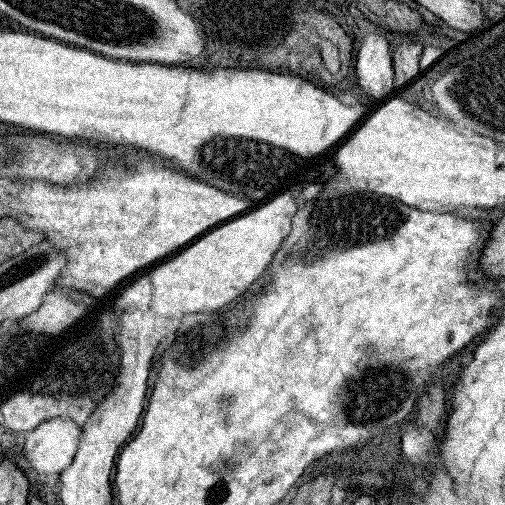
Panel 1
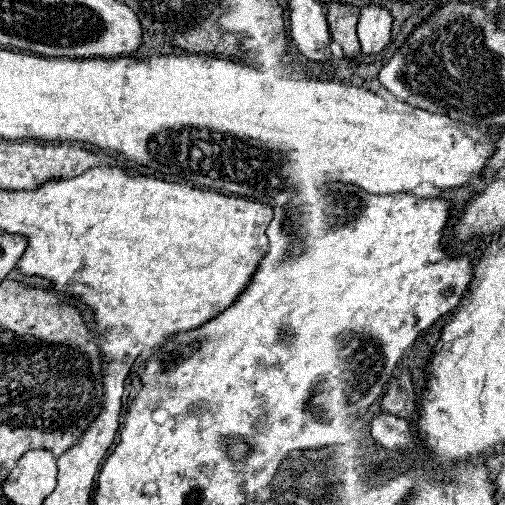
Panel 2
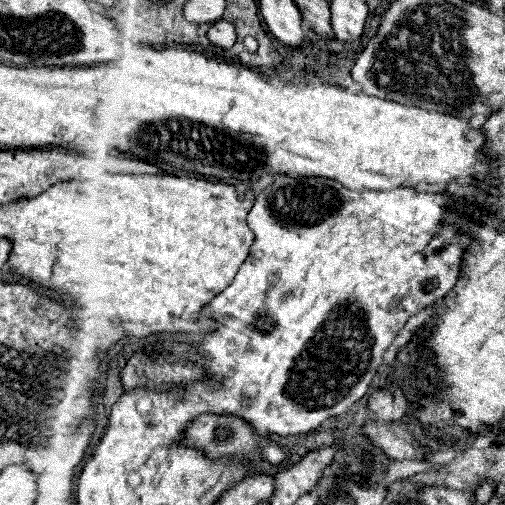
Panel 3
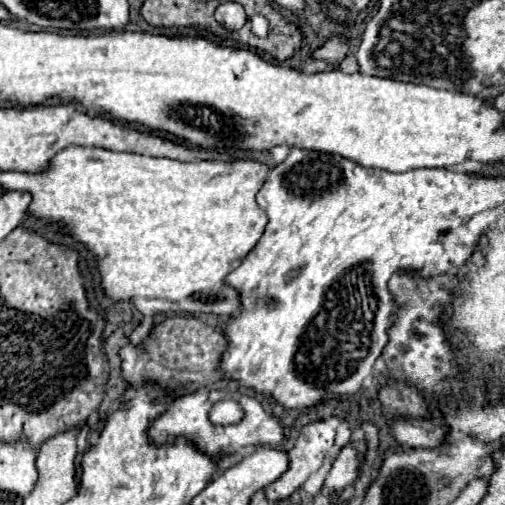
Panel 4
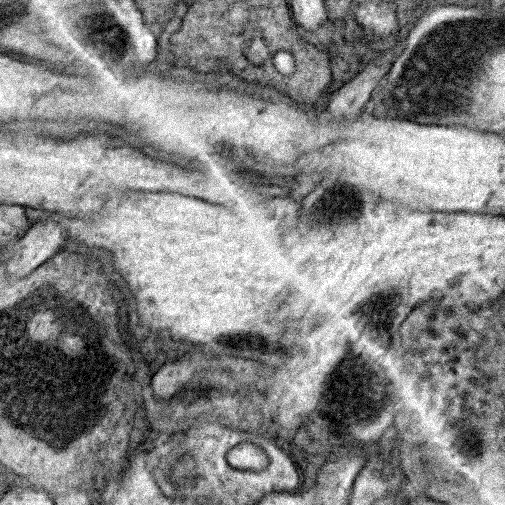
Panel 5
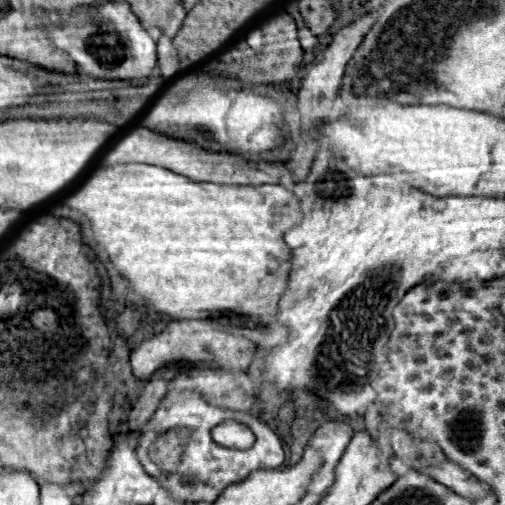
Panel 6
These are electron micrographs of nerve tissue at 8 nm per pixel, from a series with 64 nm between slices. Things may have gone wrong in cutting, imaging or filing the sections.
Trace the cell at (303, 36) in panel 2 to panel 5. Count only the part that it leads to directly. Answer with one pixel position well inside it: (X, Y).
(308, 7)

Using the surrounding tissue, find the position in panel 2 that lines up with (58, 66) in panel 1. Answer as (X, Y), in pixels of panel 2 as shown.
(3, 71)

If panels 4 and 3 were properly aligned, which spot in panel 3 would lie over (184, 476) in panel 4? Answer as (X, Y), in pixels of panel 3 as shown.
(181, 498)

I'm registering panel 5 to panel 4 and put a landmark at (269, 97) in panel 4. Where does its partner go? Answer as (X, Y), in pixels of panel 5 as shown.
(292, 133)

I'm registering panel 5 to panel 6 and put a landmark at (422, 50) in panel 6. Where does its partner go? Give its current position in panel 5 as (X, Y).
(443, 73)

